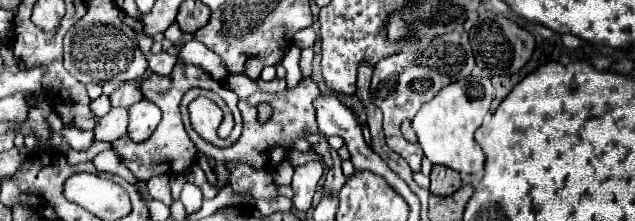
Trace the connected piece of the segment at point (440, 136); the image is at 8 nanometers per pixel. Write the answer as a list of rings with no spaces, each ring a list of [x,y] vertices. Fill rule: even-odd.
[[[468,77],[464,81],[448,85],[432,101],[422,105],[422,109],[412,119],[412,127],[418,135],[424,155],[434,165],[444,165],[444,167],[450,167],[458,173],[484,171],[486,155],[480,149],[480,145],[474,141],[474,131],[482,125],[484,115],[490,111],[492,95],[494,95],[494,87],[488,79],[476,81],[474,77]],[[450,111],[456,111],[454,119],[452,119],[452,115],[446,115]]]

